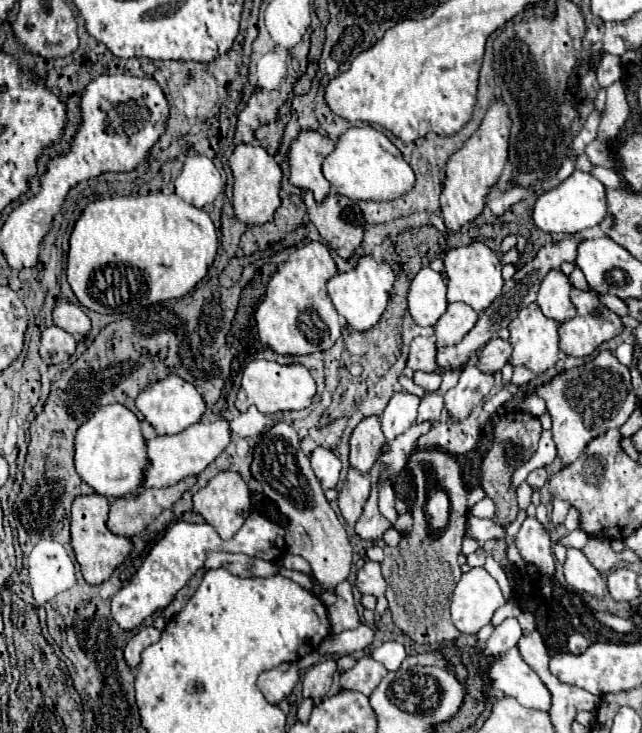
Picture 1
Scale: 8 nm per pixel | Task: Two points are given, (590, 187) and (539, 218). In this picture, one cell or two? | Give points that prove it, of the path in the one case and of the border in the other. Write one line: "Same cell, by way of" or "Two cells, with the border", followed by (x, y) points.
Same cell, by way of (575, 190)

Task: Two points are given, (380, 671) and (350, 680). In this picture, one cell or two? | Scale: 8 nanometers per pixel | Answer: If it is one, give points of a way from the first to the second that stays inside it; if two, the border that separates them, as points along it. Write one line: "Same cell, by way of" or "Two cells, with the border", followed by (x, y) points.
Same cell, by way of (375, 666)

